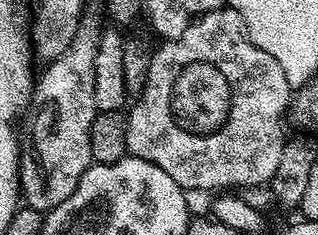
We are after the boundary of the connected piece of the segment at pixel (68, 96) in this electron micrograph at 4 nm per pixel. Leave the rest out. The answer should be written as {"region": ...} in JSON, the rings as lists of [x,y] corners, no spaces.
{"region":[[[85,16],[74,32],[70,44],[51,63],[44,75],[39,75],[34,94],[41,98],[40,111],[32,122],[33,166],[25,165],[20,175],[22,198],[31,209],[52,210],[78,188],[82,176],[93,166],[91,125],[97,116],[95,104],[95,56],[99,52],[102,25],[96,18]]]}

